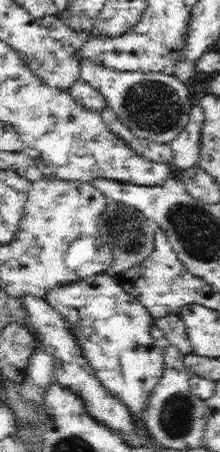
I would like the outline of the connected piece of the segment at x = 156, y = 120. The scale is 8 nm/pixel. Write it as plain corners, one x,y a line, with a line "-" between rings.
82,64
82,81
92,85
104,96
107,107
140,142
168,146
176,141
191,121
192,109
198,104
189,83
162,72
116,71
96,64

